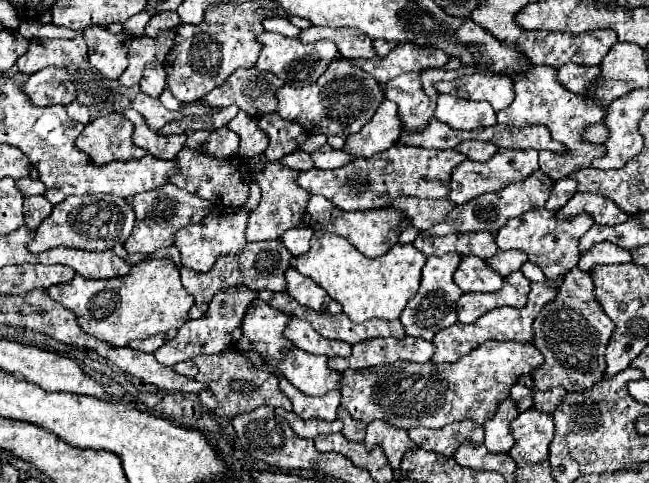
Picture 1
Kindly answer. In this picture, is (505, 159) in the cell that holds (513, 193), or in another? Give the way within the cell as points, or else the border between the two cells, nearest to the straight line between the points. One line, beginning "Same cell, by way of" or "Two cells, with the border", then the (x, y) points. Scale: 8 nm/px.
Two cells, with the border (455, 205), (464, 205), (466, 202), (472, 201), (472, 198), (480, 197), (482, 194), (497, 192), (508, 184), (524, 180), (533, 171), (539, 169)

